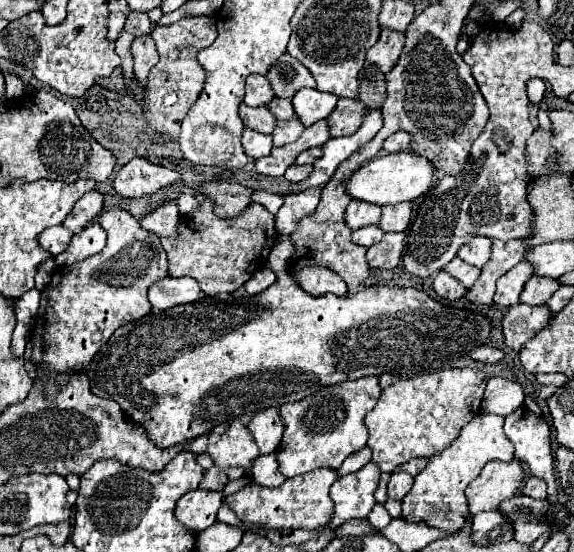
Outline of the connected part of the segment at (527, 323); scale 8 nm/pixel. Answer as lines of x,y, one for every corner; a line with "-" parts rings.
514,305
504,311
502,333
504,343
515,351
519,351
526,341
532,339
540,329
548,325
550,311
548,307
530,307
530,305

